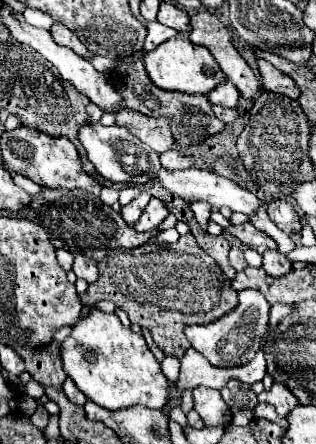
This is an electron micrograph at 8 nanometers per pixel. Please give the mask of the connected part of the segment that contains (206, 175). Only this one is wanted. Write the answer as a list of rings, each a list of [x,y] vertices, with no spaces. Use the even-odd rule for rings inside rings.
[[[160,169],[160,177],[158,181],[162,183],[164,189],[168,189],[170,193],[174,195],[180,195],[184,201],[188,203],[196,203],[196,201],[206,201],[214,207],[230,207],[232,211],[240,211],[248,217],[256,215],[258,209],[262,207],[262,201],[248,189],[240,187],[238,183],[218,175],[218,173],[212,173],[212,171],[202,171],[202,169],[182,169],[182,171],[168,171],[168,169]]]

